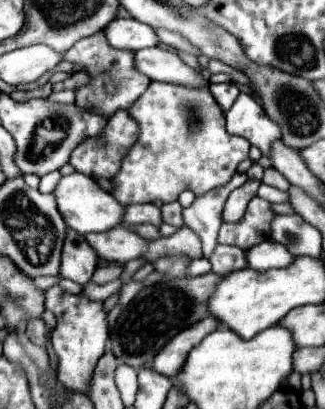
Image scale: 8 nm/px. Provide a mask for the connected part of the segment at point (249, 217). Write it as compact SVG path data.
M254 197L248 205L248 211L242 221L238 223L224 223L220 227L218 243L222 245L236 245L240 249L248 249L254 243L262 243L264 239L270 239L270 223L274 219L274 213L270 209L270 203Z

